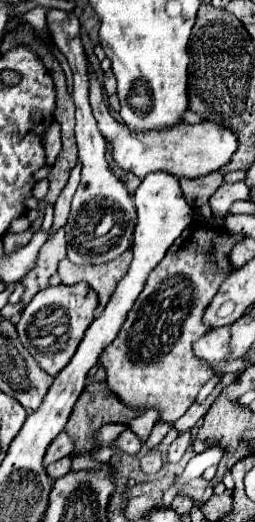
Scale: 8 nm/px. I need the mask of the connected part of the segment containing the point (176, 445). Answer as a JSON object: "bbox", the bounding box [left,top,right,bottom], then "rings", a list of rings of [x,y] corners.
{"bbox":[169,431,191,463],"rings":[[[191,431],[179,433],[179,437],[177,437],[177,439],[171,443],[171,447],[169,447],[169,461],[171,461],[171,463],[177,463],[177,461],[185,455],[189,443],[191,443]]]}

